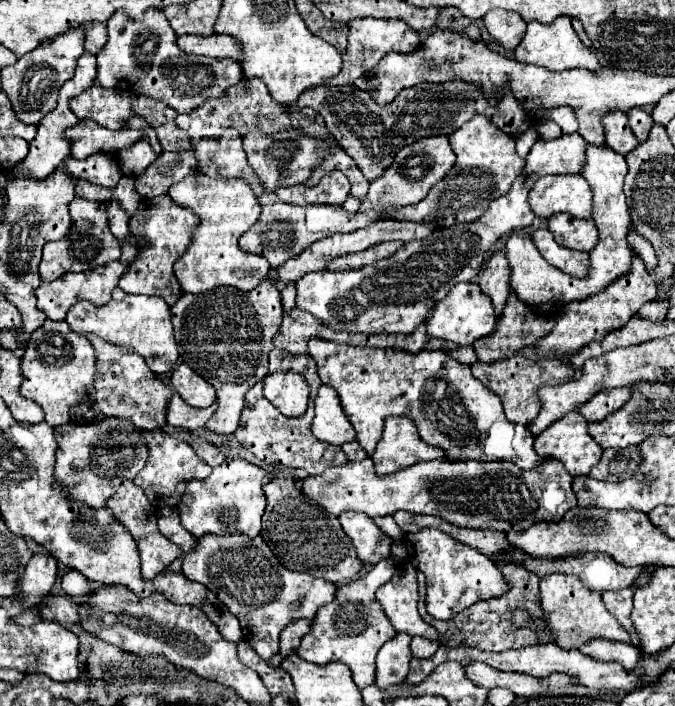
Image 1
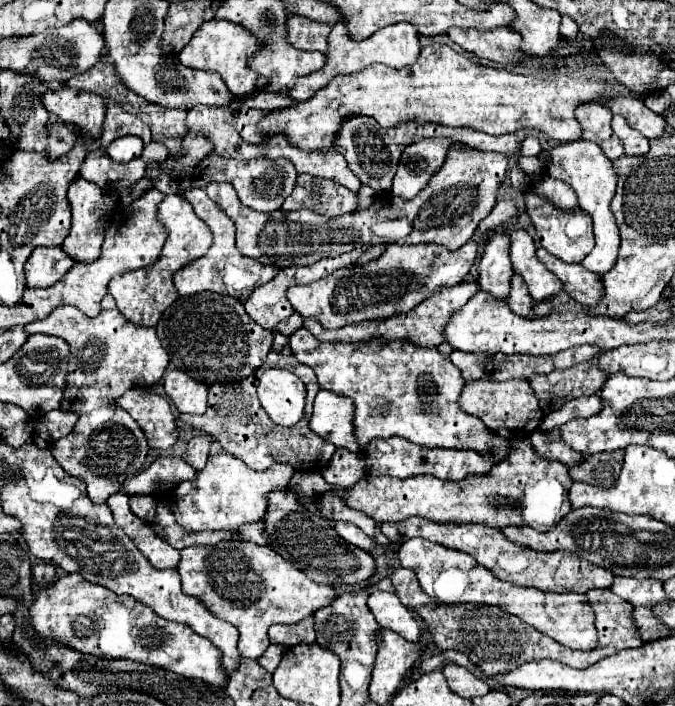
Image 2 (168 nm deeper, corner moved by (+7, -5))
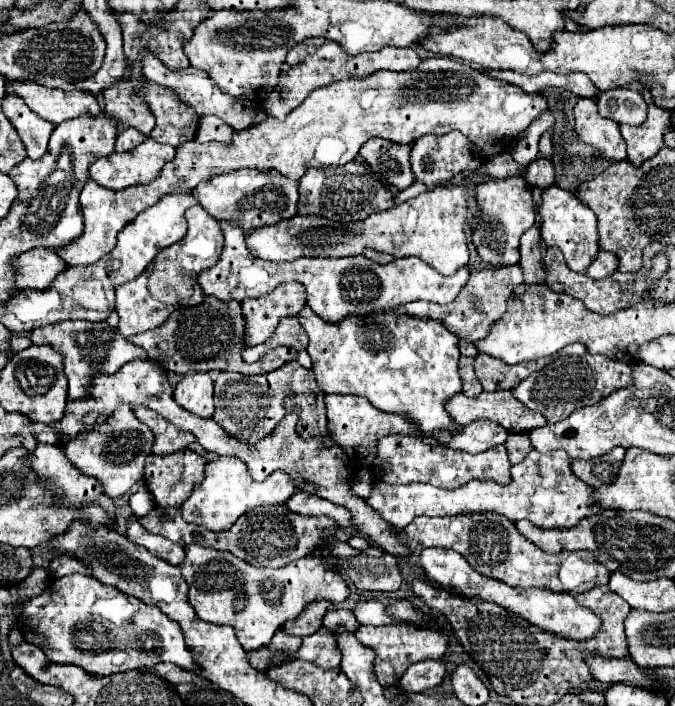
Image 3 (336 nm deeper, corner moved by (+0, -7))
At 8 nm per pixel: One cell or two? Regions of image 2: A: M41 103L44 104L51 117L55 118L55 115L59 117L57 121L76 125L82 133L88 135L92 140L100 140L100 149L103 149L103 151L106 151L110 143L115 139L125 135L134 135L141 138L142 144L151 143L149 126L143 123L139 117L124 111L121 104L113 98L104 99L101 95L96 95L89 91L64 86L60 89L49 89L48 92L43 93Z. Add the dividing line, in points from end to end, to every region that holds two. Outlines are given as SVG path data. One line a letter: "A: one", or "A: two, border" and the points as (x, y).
A: two, border (104, 99), (105, 113), (100, 139)

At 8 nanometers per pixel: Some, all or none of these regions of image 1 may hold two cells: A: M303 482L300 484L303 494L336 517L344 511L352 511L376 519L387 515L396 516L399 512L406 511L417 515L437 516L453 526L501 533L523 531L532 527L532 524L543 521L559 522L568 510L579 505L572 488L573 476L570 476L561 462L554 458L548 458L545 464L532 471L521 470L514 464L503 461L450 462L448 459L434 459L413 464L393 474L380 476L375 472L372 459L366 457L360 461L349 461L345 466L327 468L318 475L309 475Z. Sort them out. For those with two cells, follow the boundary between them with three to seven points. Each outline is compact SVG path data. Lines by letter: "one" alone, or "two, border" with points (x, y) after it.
A: one

